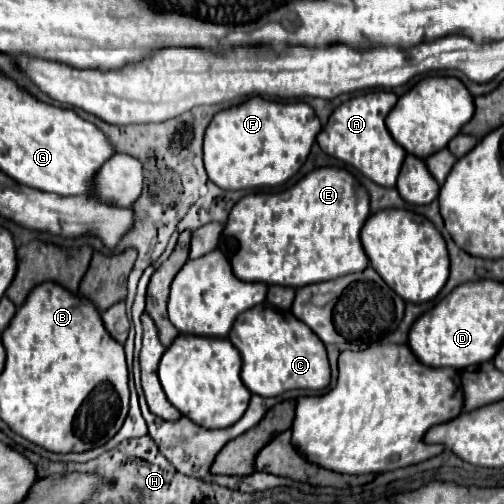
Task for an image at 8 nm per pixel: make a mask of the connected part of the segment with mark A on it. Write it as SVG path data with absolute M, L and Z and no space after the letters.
M368 92L344 102L332 112L328 124L318 134L320 148L326 154L354 166L380 186L396 186L396 176L406 158L406 152L400 148L400 144L396 144L396 140L392 140L384 124L396 100L398 96L394 92Z

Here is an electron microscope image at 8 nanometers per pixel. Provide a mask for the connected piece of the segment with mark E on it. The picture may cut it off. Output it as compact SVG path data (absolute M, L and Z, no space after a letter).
M316 168L292 188L278 194L248 194L230 212L230 218L220 236L218 248L226 254L234 274L246 282L264 282L300 288L314 282L334 280L350 272L362 272L368 266L368 256L360 244L360 230L370 214L366 188L344 168Z

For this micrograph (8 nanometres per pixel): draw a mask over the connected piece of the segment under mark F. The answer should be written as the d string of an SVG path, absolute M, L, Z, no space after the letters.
M252 96L246 102L218 112L204 134L204 166L210 180L224 190L246 190L258 186L278 186L292 178L306 162L322 124L306 102L276 102Z

